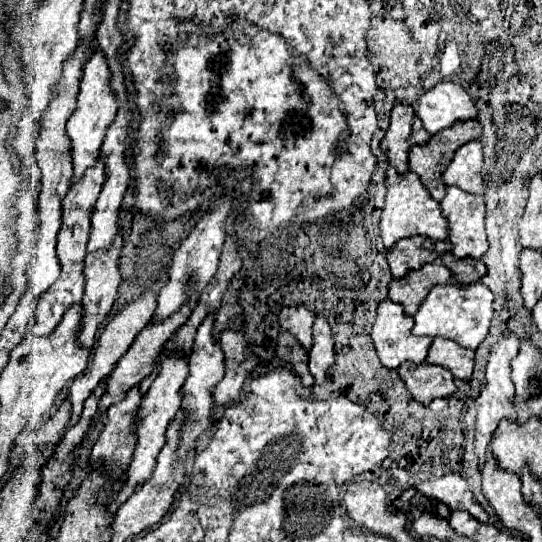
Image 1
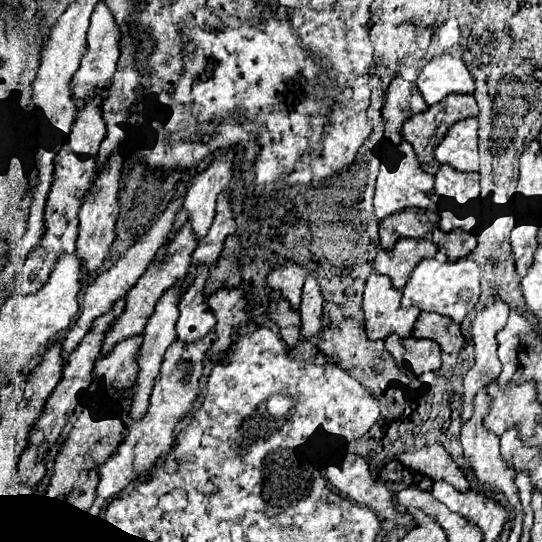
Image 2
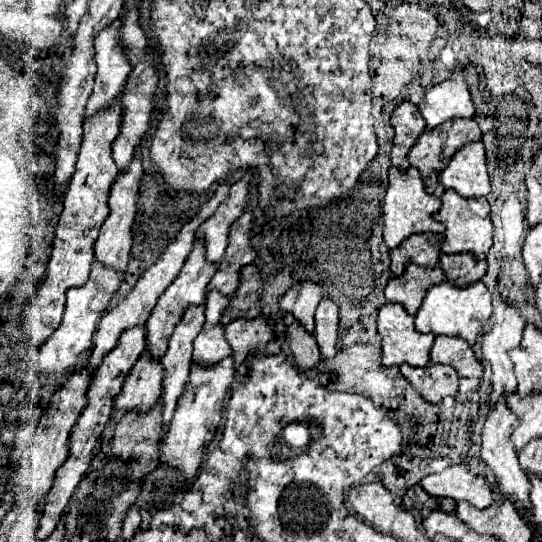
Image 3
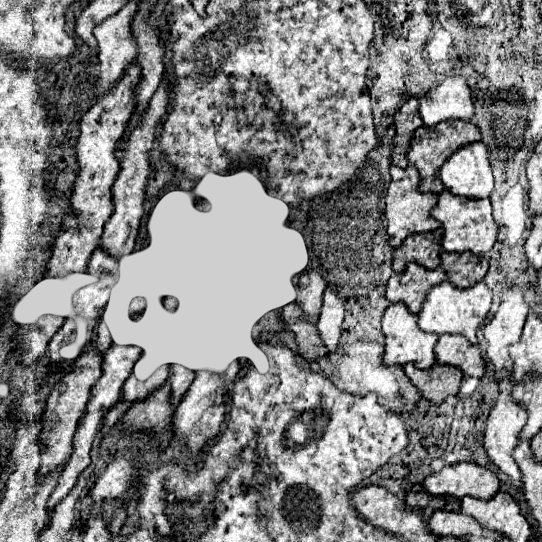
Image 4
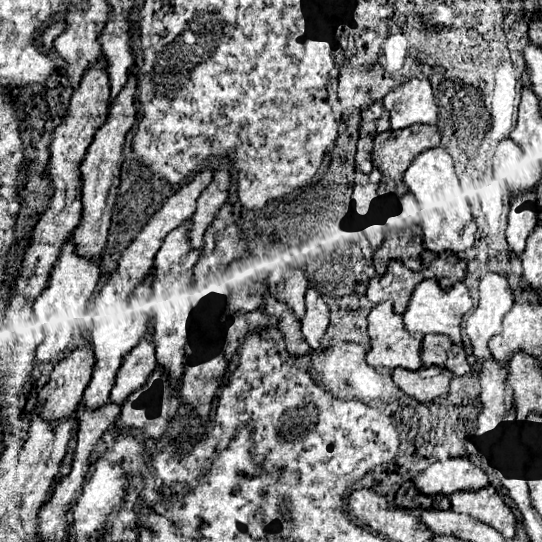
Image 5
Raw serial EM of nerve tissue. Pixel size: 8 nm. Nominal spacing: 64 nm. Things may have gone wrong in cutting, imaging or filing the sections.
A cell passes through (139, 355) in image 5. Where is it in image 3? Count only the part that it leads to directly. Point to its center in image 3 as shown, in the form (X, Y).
(142, 390)

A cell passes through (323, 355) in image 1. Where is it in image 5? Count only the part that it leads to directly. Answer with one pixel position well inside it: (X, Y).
(314, 324)

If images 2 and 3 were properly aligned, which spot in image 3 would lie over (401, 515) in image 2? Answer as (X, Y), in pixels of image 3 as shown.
(422, 541)

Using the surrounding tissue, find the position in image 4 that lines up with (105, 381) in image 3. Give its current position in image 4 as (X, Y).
(105, 381)

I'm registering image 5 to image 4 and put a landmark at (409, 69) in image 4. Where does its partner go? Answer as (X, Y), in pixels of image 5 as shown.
(371, 75)

